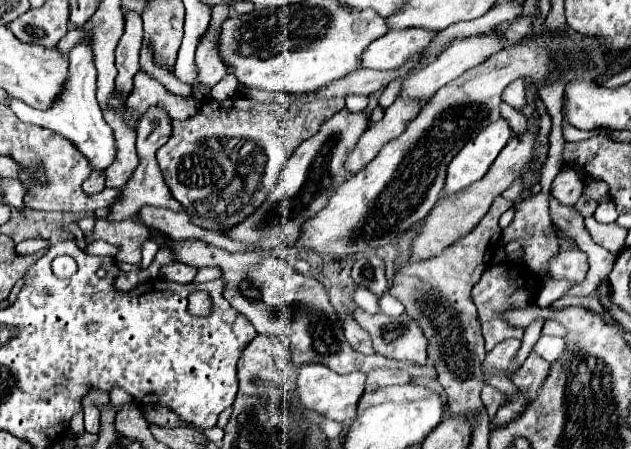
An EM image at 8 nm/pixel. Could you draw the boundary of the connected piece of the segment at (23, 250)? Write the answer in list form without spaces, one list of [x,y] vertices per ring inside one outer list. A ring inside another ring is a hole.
[[[42,238],[28,239],[16,244],[16,254],[22,254],[22,256],[31,255],[49,247],[50,243],[48,240]]]

